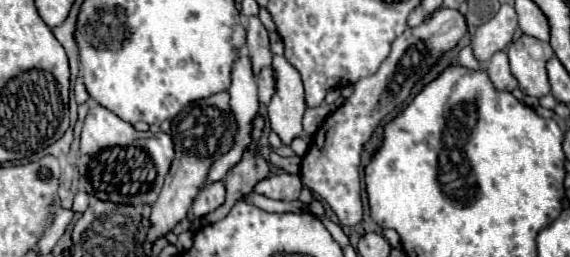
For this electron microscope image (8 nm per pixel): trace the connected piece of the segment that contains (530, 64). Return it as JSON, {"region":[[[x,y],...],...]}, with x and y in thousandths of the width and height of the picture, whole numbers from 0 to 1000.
{"region":[[[914,136],[889,183],[896,292],[907,307],[911,346],[932,377],[953,377],[963,346],[963,307],[956,276],[960,230],[970,222],[970,191],[963,167],[935,152],[928,136]]]}

